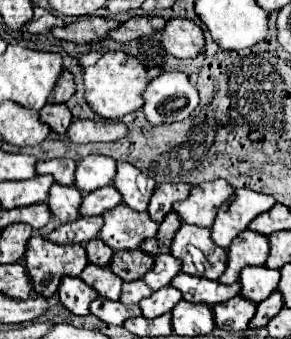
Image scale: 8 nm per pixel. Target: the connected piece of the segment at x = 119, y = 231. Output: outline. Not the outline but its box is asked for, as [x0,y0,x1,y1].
[98,203,158,251]

